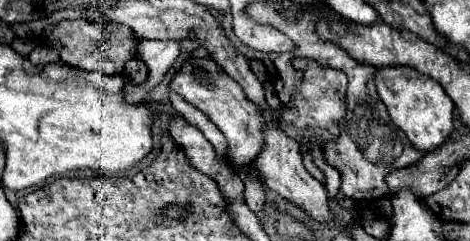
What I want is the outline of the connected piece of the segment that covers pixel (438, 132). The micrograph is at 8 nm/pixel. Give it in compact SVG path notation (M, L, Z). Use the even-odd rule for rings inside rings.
M380 67L376 71L378 95L388 107L392 121L406 133L418 151L436 151L454 131L454 103L440 83L410 67Z

